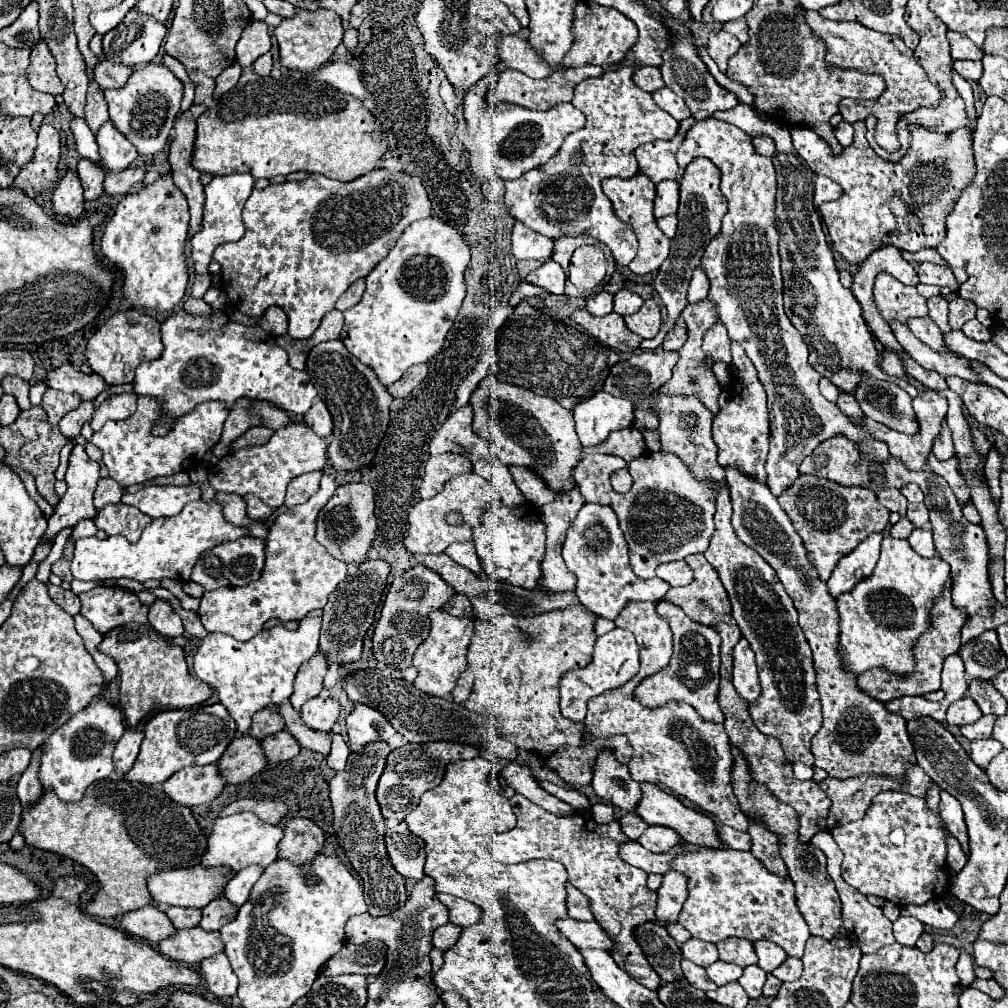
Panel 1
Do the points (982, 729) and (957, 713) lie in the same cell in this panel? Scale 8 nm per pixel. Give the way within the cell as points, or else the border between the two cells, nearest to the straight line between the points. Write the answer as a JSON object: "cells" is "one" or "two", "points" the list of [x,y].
{"cells":"two","points":[[960,728],[963,725],[976,723],[984,714]]}

